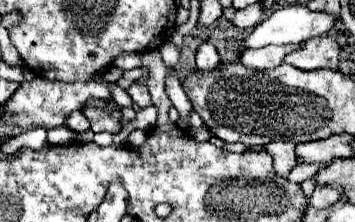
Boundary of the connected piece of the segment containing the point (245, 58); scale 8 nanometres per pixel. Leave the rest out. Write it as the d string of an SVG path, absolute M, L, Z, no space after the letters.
M268 45L264 49L248 49L240 55L240 63L248 69L256 69L256 71L266 71L266 69L274 69L276 65L282 63L284 55L294 51L296 47L294 45L282 45L282 47L276 47L276 45Z

